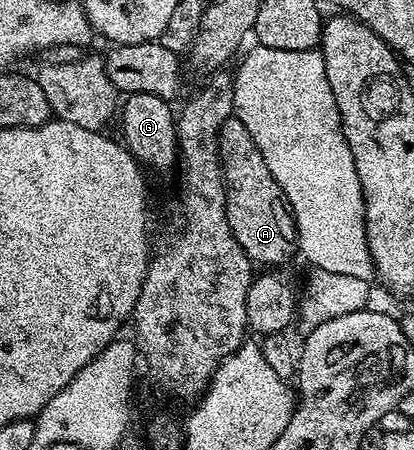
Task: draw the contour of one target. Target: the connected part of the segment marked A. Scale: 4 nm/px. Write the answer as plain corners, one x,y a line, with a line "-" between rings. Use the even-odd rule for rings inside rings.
236,117
224,121
218,131
218,152
226,186
226,208
228,225
232,225
232,235
240,241
244,253
248,253
251,263
286,263
298,251
298,231
294,227
294,217
286,194
280,189
276,177
268,170
264,153
256,149
252,133

